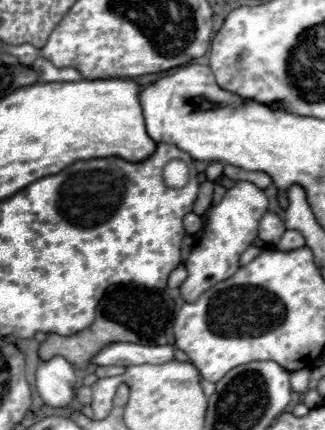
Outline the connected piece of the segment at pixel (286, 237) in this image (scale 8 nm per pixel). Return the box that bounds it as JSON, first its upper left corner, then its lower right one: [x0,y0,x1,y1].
[276,231,304,249]

